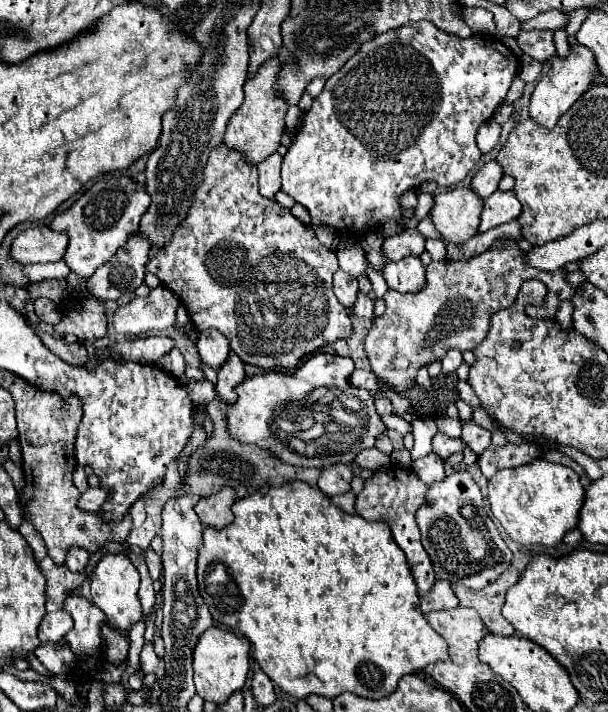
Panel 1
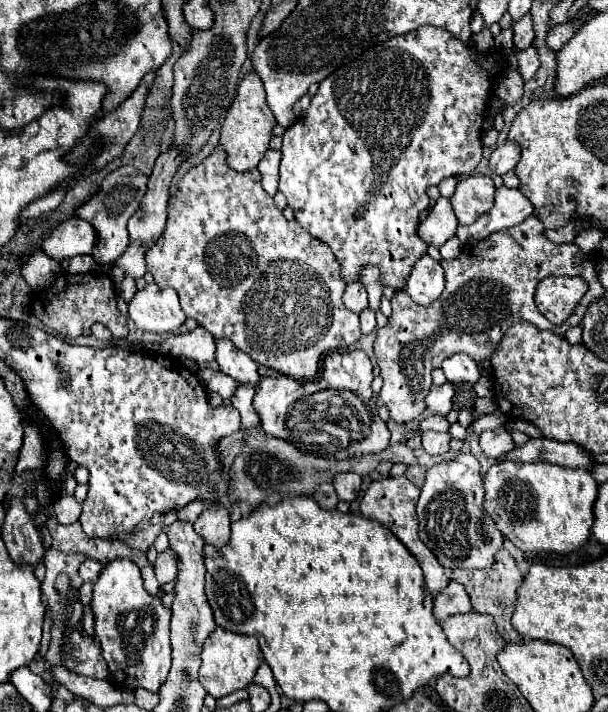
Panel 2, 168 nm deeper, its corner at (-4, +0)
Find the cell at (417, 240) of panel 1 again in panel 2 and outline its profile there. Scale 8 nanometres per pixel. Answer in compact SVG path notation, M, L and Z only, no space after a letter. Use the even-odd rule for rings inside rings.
M440 197L433 210L429 212L427 220L419 224L417 236L427 244L427 246L443 246L451 236L455 236L455 214L451 210L451 202L447 198Z

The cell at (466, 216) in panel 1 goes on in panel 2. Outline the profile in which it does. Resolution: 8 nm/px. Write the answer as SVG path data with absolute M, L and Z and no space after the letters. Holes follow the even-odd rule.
M471 174L457 182L455 194L449 198L455 218L461 226L471 226L481 214L493 208L495 186L491 178Z

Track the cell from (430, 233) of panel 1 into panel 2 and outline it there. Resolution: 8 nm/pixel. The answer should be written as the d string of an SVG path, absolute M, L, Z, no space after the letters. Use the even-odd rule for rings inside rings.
M501 186L495 192L495 206L487 214L479 216L479 222L475 222L475 226L465 226L465 228L459 226L455 236L463 244L481 242L493 232L523 222L531 214L533 214L533 204L517 188Z

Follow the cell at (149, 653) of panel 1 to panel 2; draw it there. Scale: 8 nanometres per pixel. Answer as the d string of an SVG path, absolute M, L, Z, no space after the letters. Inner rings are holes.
M119 558L109 562L93 584L93 612L95 612L95 632L99 636L103 658L111 670L111 684L117 688L145 688L157 692L165 682L171 668L171 644L169 644L169 618L171 612L163 608L159 596L149 596L143 588L141 572L135 562Z

